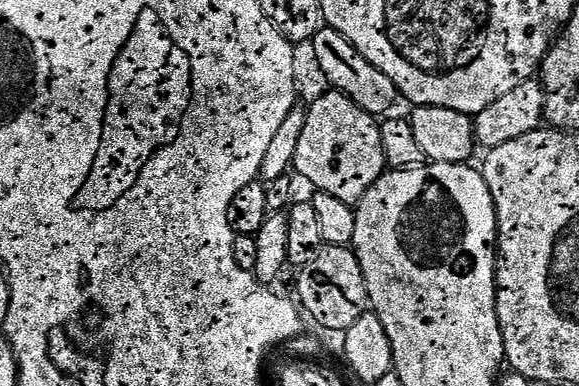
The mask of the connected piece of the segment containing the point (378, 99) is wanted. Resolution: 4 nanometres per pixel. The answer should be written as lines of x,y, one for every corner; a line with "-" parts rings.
324,27
310,42
309,48
315,52
315,61
334,92
344,93
346,97
353,99
353,103
357,103
357,107
376,119
394,110
391,108
394,107
395,100
400,100
401,94
393,79
389,79
385,71
377,71
377,67
373,67
373,63
369,63
369,59
365,59
365,55
361,55
361,51
353,47
353,43
349,43
349,39
342,37
333,28

